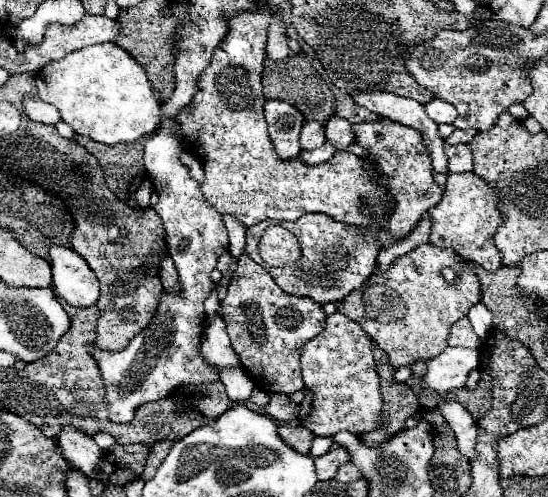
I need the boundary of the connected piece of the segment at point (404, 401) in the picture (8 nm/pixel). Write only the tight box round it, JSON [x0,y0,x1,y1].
[362,347,420,447]

